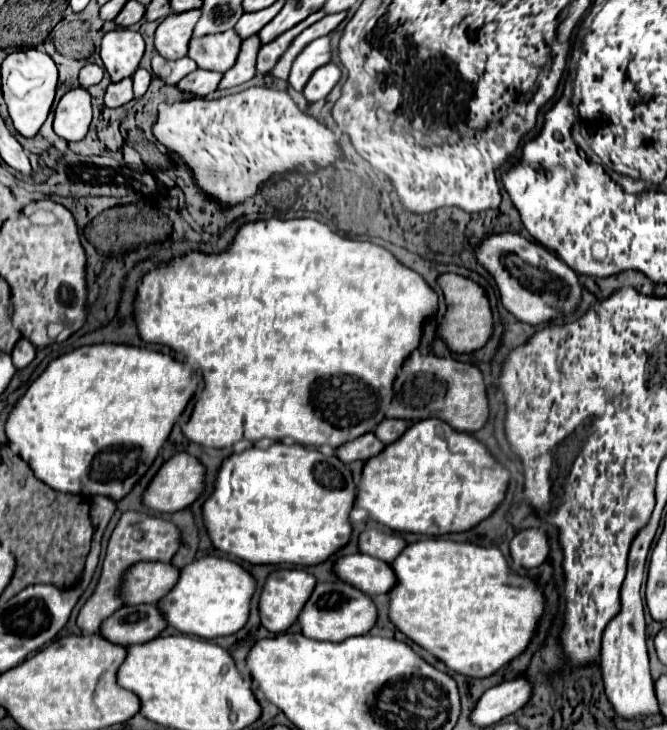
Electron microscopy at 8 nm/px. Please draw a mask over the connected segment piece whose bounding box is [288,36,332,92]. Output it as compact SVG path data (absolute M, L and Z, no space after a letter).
M324 36L324 38L318 38L314 42L310 42L302 52L300 56L294 60L292 64L292 70L290 70L290 86L296 88L298 92L304 90L306 82L310 80L310 76L316 72L316 68L324 66L332 62L332 46L330 46L330 38Z

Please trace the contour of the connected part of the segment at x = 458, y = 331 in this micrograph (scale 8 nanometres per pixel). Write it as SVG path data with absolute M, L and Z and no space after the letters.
M442 274L438 280L438 290L444 294L448 310L440 322L440 338L446 340L448 348L458 354L472 354L486 346L486 342L494 334L494 320L492 320L492 306L490 300L480 284L470 278L458 274Z

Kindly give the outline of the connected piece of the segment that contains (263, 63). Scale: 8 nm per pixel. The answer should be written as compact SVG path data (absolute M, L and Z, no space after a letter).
M322 10L316 12L316 14L310 14L304 22L300 22L300 24L294 26L294 28L290 28L286 34L282 34L280 38L276 38L274 42L264 44L264 46L260 48L260 52L258 52L258 64L256 64L258 74L268 74L268 72L276 66L276 62L280 60L280 56L288 50L288 46L292 44L292 40L294 40L302 30L306 30L306 28L312 26L314 22L322 20L324 16L326 16L326 14L324 14Z

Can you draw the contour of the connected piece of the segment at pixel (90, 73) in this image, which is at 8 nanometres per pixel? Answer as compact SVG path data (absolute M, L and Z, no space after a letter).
M86 64L86 66L80 70L78 82L80 82L82 88L90 88L90 86L98 84L98 82L102 80L102 76L104 76L104 70L102 70L98 64Z

